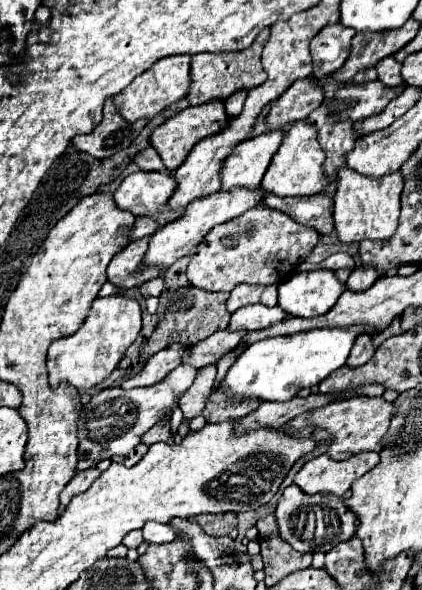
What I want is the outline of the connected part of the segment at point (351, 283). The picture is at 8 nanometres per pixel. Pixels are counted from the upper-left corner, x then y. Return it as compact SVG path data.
M360 266L360 268L352 270L352 274L350 274L348 282L346 282L346 288L352 290L352 292L364 292L364 290L368 290L376 282L376 278L378 278L376 270Z

